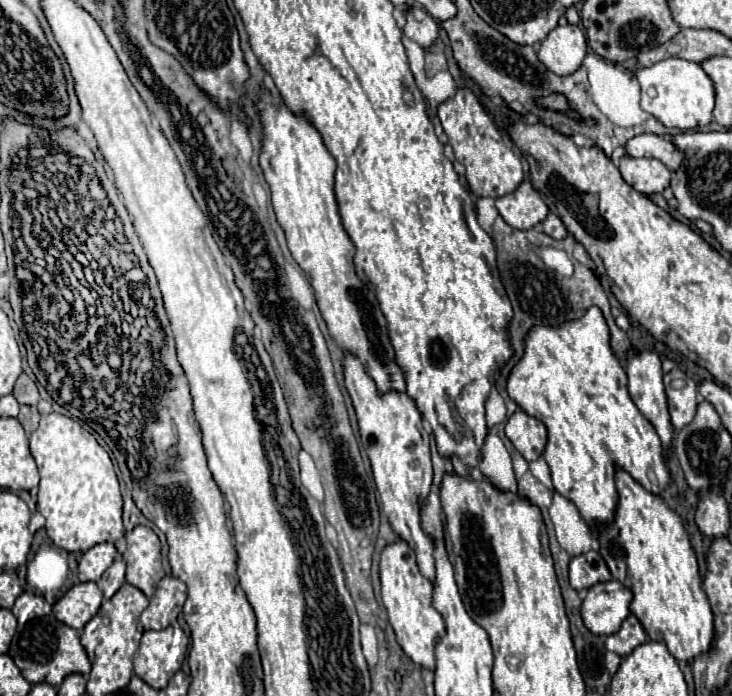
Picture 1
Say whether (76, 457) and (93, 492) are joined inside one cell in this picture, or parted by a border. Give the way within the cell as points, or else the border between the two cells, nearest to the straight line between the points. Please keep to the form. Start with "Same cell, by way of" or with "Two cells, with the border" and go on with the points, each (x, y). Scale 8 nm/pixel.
Same cell, by way of (95, 488)

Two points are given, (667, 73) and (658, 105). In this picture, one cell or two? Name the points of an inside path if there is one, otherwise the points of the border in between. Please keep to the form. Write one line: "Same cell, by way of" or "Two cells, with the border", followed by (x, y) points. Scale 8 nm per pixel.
Same cell, by way of (670, 98)

